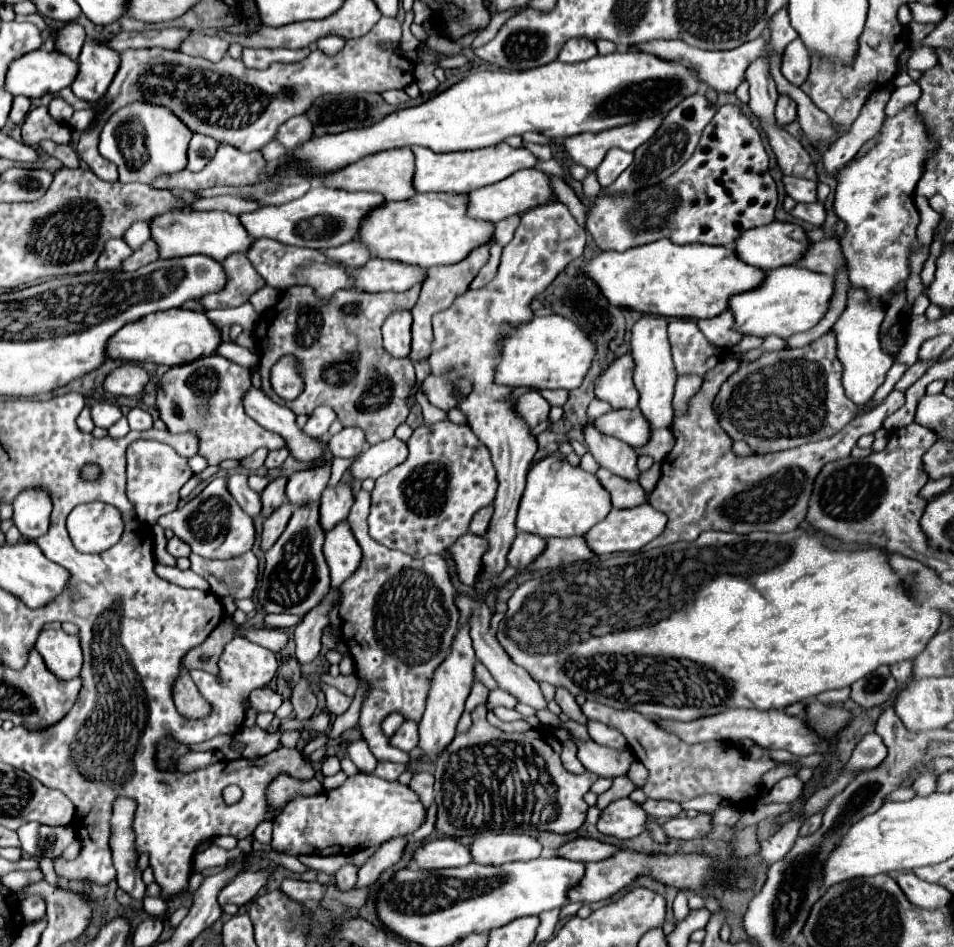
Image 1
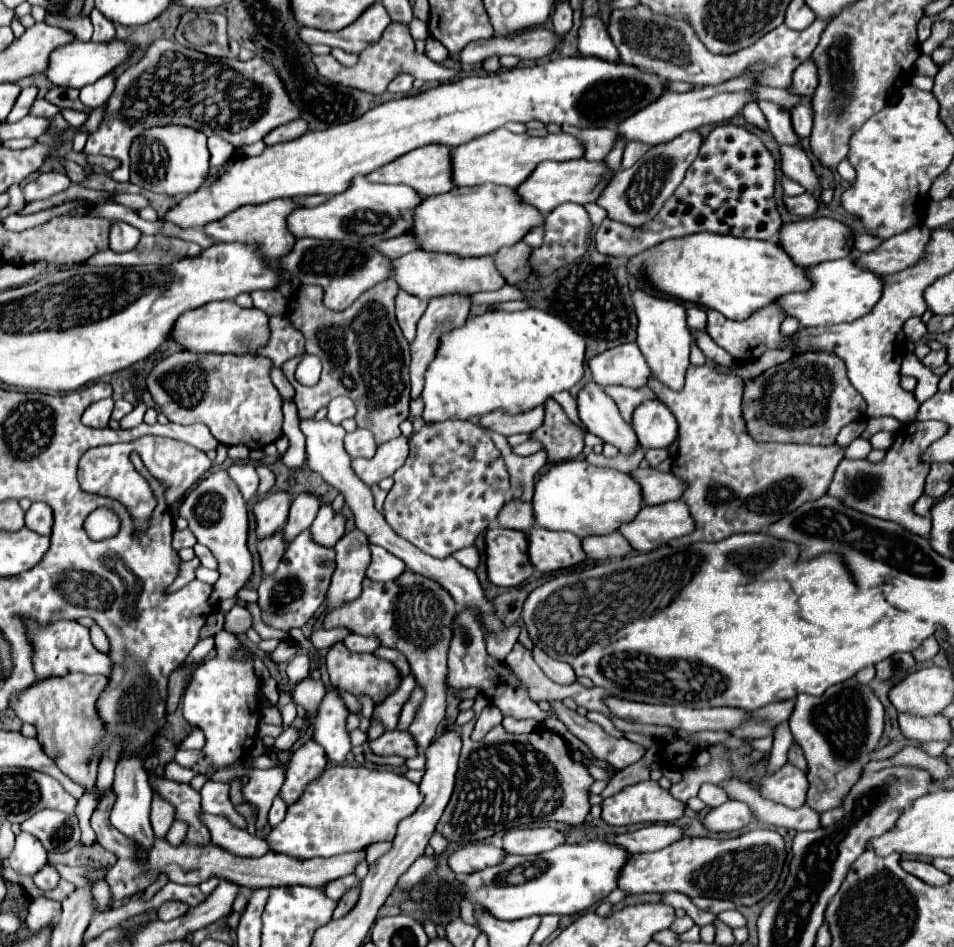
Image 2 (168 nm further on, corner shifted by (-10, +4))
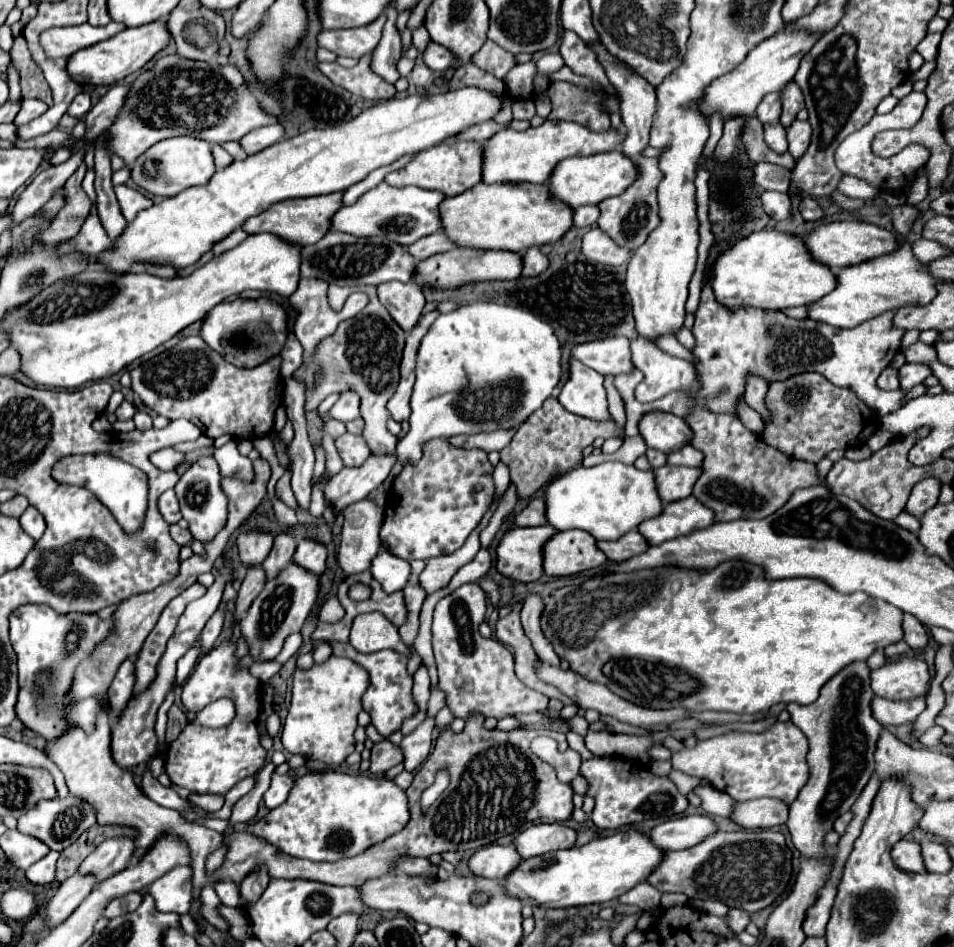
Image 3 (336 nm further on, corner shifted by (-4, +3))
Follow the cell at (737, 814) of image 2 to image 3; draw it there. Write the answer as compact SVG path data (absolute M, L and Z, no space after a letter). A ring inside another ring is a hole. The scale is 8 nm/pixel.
M776 798L734 802L728 818L742 828L772 828L786 822L788 806Z

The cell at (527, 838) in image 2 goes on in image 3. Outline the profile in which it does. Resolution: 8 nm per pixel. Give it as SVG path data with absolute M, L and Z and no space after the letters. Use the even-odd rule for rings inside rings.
M536 824L522 830L512 844L520 858L542 856L546 852L572 848L576 844L576 832L562 824Z

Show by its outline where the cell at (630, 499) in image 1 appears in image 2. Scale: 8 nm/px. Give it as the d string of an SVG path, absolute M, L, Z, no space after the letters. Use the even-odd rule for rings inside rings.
M648 467L648 469L636 469L630 475L636 477L636 481L640 483L646 505L660 505L666 501L680 499L686 489L684 481L672 471L664 473L664 471Z

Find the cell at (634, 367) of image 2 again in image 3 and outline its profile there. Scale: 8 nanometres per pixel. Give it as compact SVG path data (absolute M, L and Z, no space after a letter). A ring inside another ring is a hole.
M624 336L578 344L572 348L572 356L602 376L630 374L634 370L630 340Z

